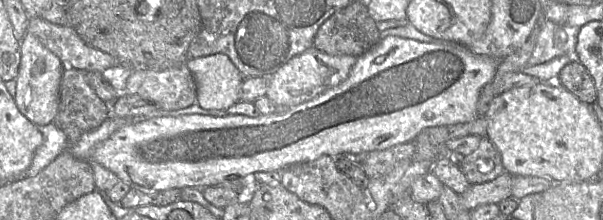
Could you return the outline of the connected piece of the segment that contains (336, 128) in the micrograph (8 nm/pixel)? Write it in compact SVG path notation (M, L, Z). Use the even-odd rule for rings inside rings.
M388 36L357 57L351 73L341 84L285 113L258 117L200 114L152 117L129 123L115 131L95 147L90 159L112 171L131 188L153 192L184 187L205 188L233 180L248 180L257 172L282 171L324 155L356 157L410 142L427 127L475 120L480 92L494 79L499 61L475 54L461 44L424 43Z

